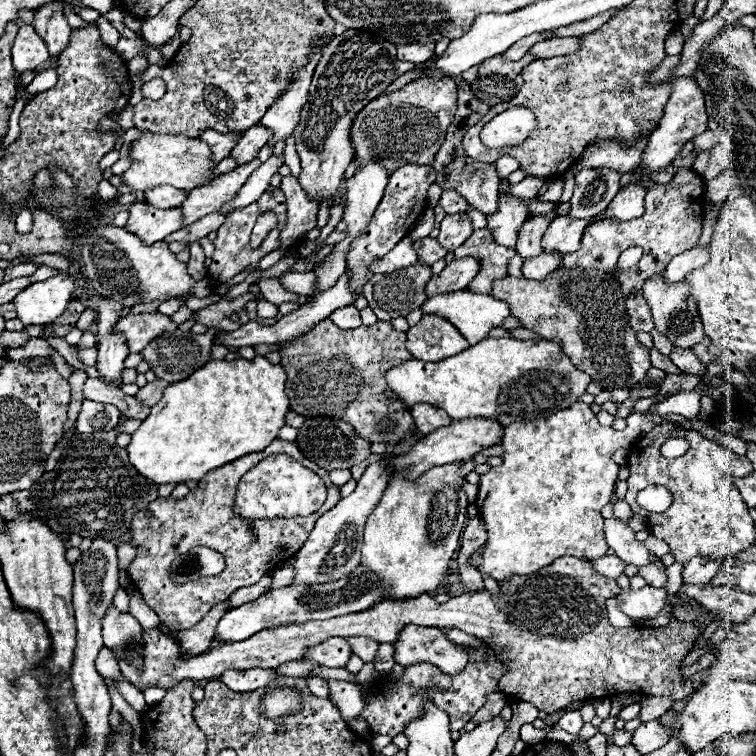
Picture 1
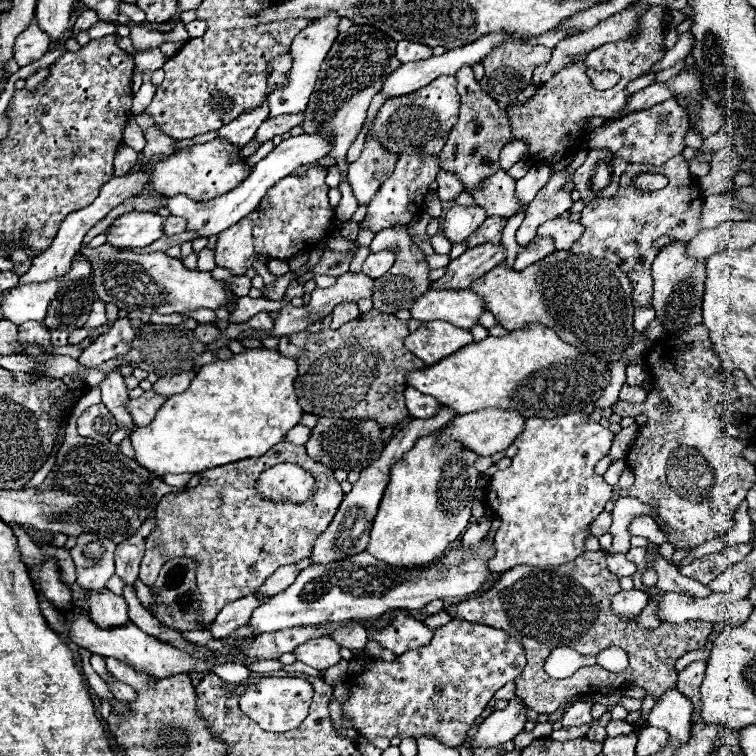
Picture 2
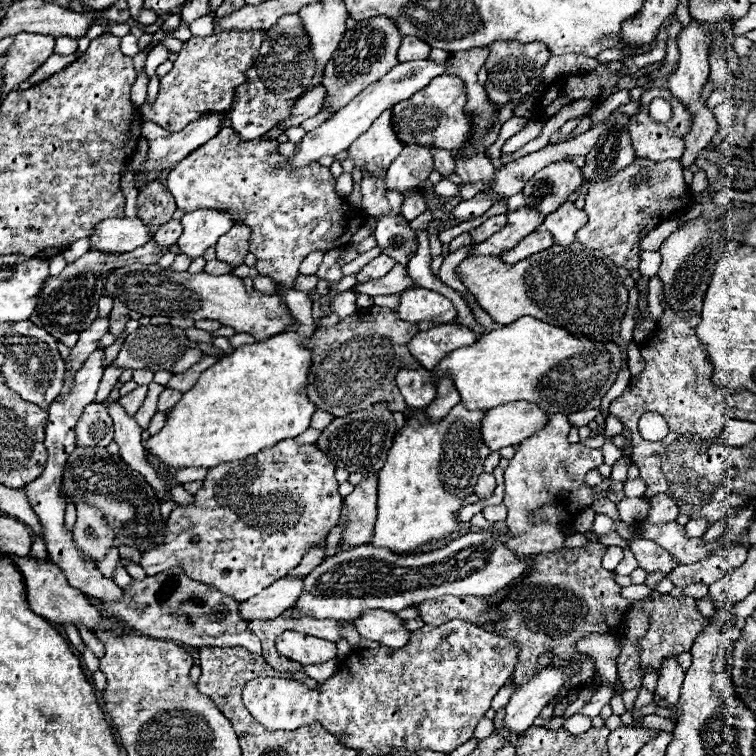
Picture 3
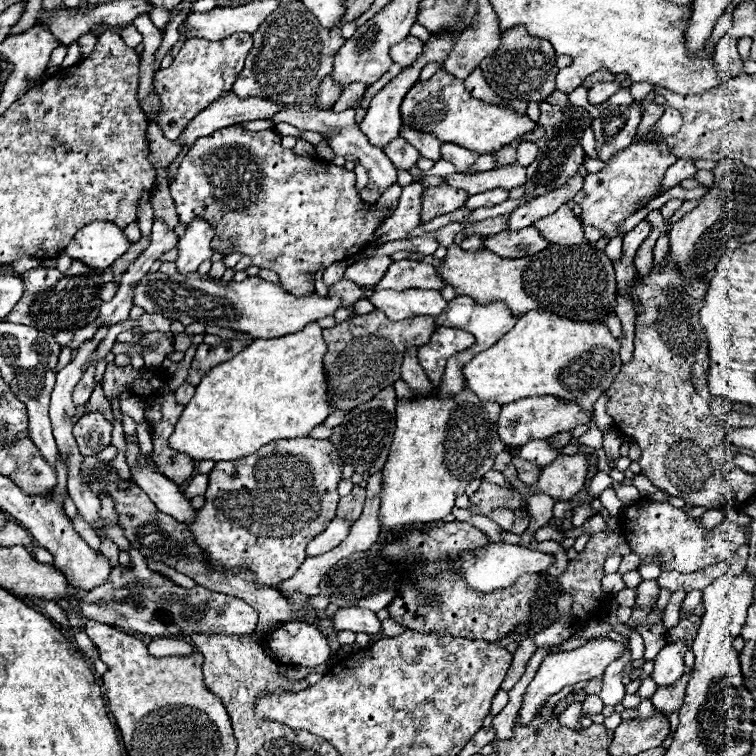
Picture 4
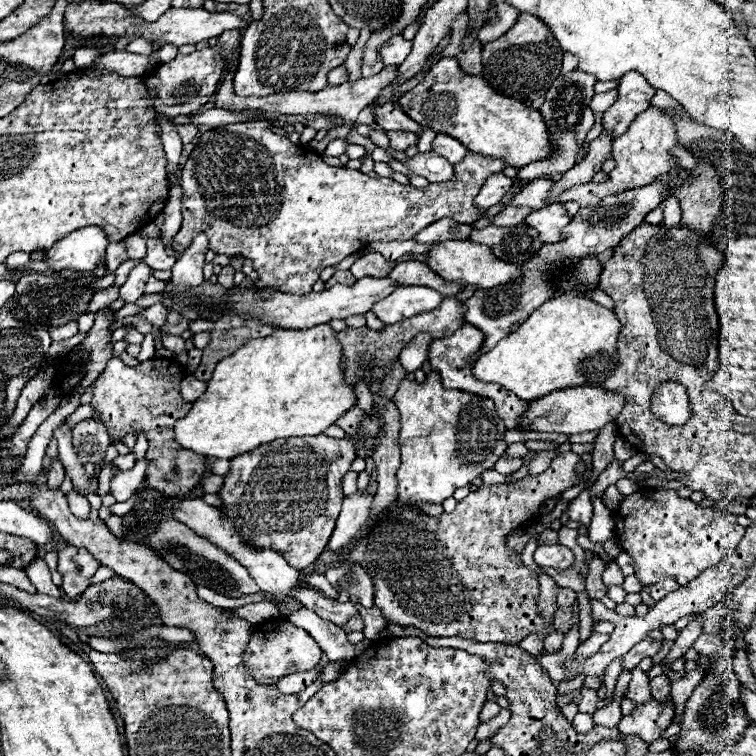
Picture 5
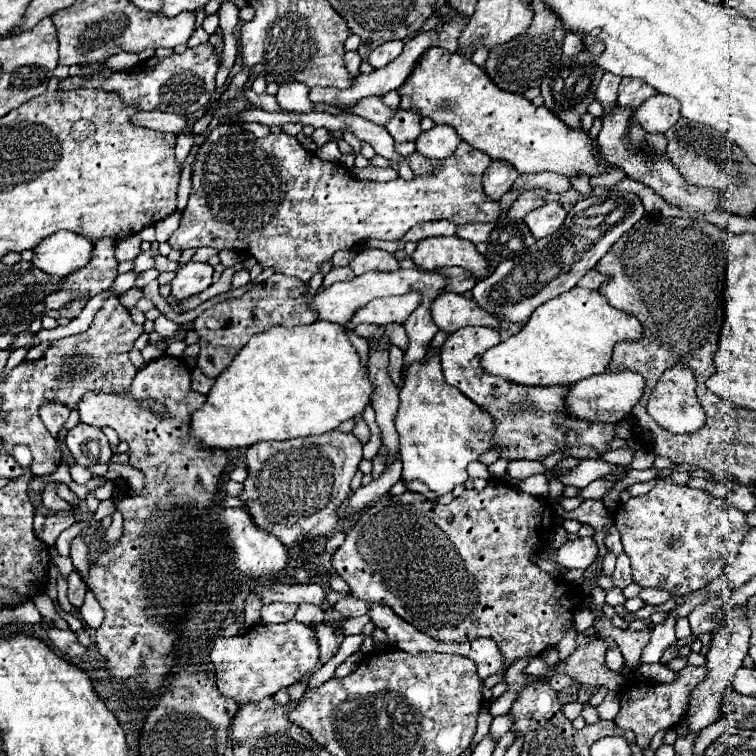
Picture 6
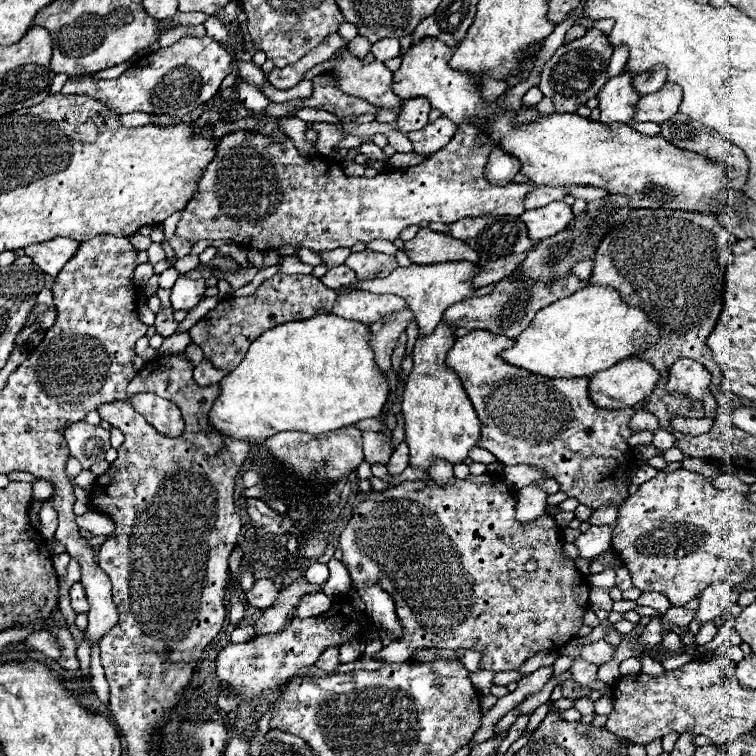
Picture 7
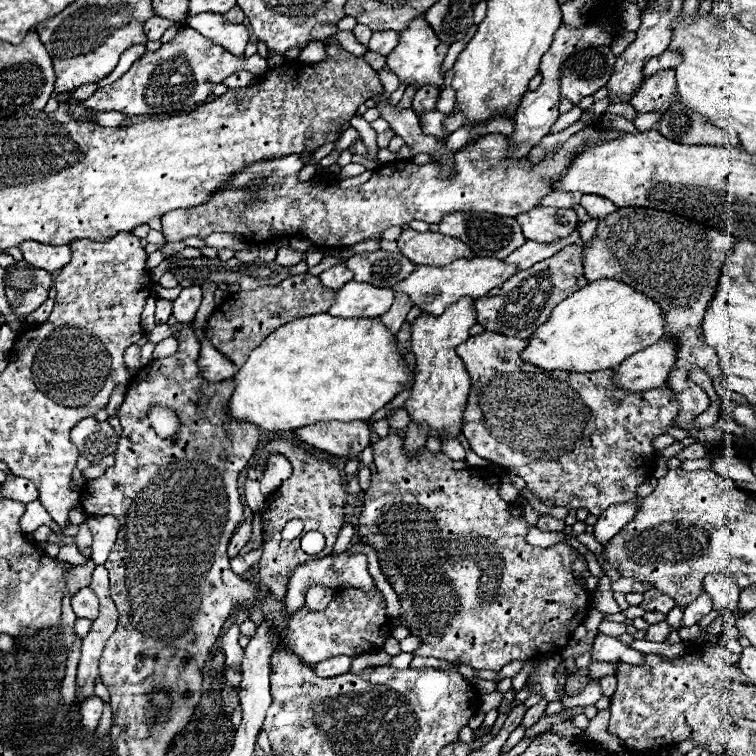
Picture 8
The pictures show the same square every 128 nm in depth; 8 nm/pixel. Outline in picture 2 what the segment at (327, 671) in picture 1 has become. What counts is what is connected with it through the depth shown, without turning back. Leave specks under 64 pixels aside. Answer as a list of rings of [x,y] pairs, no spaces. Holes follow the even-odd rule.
[[[297,661],[296,663],[292,665],[285,665],[283,669],[286,672],[302,672],[304,674],[308,674],[310,676],[316,677],[316,678],[321,678],[321,671],[314,669],[302,662]]]

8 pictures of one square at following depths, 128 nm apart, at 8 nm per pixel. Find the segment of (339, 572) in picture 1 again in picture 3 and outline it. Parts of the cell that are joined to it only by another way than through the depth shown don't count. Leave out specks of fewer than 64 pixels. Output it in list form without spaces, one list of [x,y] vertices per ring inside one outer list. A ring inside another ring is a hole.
[[[450,378],[440,380],[440,384],[436,388],[436,400],[432,404],[428,404],[428,408],[424,410],[426,420],[428,422],[442,420],[458,402],[460,402],[460,396],[458,396],[456,388],[452,388],[452,380]],[[378,474],[366,476],[354,486],[354,492],[344,498],[346,504],[346,528],[342,530],[342,546],[362,546],[372,540],[376,522],[376,500],[378,500]]]

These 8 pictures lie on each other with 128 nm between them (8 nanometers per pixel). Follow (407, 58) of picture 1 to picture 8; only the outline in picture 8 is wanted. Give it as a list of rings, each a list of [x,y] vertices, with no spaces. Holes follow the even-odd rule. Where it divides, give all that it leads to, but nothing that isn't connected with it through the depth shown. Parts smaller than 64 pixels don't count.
[[[374,32],[372,38],[370,38],[370,50],[376,52],[376,54],[382,54],[382,56],[388,56],[392,52],[392,48],[396,48],[398,44],[398,32]]]

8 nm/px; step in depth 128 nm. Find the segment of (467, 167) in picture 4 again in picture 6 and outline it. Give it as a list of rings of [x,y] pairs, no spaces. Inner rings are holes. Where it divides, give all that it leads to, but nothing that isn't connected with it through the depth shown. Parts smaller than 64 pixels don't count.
[[[440,124],[434,126],[428,132],[422,132],[422,136],[416,140],[416,152],[428,156],[428,158],[438,158],[444,160],[454,154],[462,140],[456,136],[456,130],[452,126]]]

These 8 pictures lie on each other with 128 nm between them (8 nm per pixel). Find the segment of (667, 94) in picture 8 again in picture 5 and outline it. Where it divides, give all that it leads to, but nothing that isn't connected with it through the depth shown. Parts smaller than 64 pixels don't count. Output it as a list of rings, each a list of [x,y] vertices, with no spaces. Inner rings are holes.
[[[650,106],[648,112],[642,112],[632,122],[632,126],[628,128],[626,134],[622,134],[620,138],[616,138],[612,142],[612,158],[614,158],[616,166],[608,174],[606,182],[602,182],[602,184],[590,182],[590,184],[576,186],[576,188],[564,192],[560,196],[560,202],[574,200],[584,208],[584,206],[598,204],[600,200],[604,200],[604,196],[612,196],[612,194],[620,194],[620,192],[626,192],[632,188],[640,188],[644,184],[652,184],[652,180],[656,180],[660,174],[668,174],[668,172],[672,172],[672,168],[678,166],[678,160],[672,156],[672,148],[676,148],[676,146],[678,146],[678,142],[676,142],[676,128],[674,128],[672,118],[666,116],[662,112],[662,108]],[[534,180],[530,182],[522,192],[516,194],[516,198],[512,198],[506,206],[528,206],[532,210],[540,210],[544,208],[544,198],[548,196],[548,192],[552,190],[552,180]]]

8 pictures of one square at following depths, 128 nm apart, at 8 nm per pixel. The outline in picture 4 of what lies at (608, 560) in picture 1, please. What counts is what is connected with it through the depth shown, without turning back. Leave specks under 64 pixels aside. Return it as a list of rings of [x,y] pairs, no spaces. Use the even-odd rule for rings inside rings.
[[[626,554],[626,556],[622,556],[622,564],[620,564],[620,574],[626,574],[626,572],[630,572],[630,570],[636,570],[638,568],[638,564],[640,564],[640,558],[636,556],[636,554]]]

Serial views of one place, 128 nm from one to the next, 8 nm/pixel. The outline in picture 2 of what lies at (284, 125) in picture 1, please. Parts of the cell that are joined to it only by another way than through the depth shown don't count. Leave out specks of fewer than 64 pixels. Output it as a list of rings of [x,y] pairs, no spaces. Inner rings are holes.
[[[326,14],[320,16],[312,26],[304,28],[304,32],[300,32],[292,46],[290,46],[290,56],[292,56],[292,68],[286,72],[286,84],[280,86],[278,90],[274,90],[268,96],[268,108],[270,108],[270,116],[284,116],[284,114],[300,114],[306,110],[306,104],[310,100],[310,94],[314,90],[316,78],[318,78],[318,70],[322,60],[326,58],[330,46],[334,44],[336,36],[338,36],[338,22],[340,16],[336,14]]]

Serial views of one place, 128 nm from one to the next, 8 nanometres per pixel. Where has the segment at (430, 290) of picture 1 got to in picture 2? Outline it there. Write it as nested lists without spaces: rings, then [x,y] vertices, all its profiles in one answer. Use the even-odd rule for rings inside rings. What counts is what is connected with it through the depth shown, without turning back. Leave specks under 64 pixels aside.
[[[480,244],[476,248],[466,250],[462,256],[454,258],[448,268],[446,274],[442,278],[438,278],[432,288],[438,290],[468,290],[472,280],[478,280],[484,272],[492,270],[494,266],[502,264],[506,258],[506,250],[502,246],[492,246],[492,244]]]

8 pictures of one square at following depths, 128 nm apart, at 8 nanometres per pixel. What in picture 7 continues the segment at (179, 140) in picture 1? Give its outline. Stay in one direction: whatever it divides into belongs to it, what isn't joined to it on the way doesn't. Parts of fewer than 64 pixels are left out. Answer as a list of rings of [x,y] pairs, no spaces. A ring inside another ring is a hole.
[[[460,124],[456,136],[436,156],[426,158],[418,166],[388,170],[372,178],[346,176],[342,166],[330,158],[304,158],[298,154],[294,142],[276,142],[270,136],[256,132],[236,130],[222,136],[216,142],[216,156],[206,166],[204,176],[198,182],[198,190],[182,210],[182,218],[176,226],[176,236],[190,240],[222,240],[242,246],[246,240],[248,250],[280,250],[282,246],[308,248],[314,252],[350,248],[356,242],[372,240],[396,240],[400,232],[420,222],[444,222],[452,224],[466,216],[520,216],[524,212],[524,198],[532,190],[530,184],[506,184],[494,186],[484,180],[484,166],[488,162],[492,142],[480,134],[480,128],[472,124]]]

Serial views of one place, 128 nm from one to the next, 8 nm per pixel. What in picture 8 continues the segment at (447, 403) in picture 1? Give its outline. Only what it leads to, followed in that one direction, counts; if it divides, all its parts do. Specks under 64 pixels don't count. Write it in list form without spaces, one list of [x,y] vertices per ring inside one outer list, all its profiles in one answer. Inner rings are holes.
[[[602,278],[562,300],[550,314],[548,322],[532,332],[520,358],[544,370],[596,372],[616,368],[622,360],[656,344],[664,336],[664,318],[660,306],[636,294],[630,286]]]

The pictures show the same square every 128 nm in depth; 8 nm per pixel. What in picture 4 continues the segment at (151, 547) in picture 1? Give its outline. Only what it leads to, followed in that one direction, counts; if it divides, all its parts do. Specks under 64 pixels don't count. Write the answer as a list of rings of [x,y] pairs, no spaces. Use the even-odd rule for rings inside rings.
[[[310,436],[276,440],[252,456],[220,462],[208,474],[210,482],[204,494],[206,502],[196,510],[188,530],[194,534],[196,544],[202,548],[206,562],[212,568],[244,568],[254,576],[258,586],[276,586],[300,568],[306,558],[306,544],[312,540],[312,536],[324,532],[324,528],[334,520],[340,500],[336,488],[340,482],[342,466],[344,464],[336,456],[336,448],[330,444],[330,440],[314,440]]]

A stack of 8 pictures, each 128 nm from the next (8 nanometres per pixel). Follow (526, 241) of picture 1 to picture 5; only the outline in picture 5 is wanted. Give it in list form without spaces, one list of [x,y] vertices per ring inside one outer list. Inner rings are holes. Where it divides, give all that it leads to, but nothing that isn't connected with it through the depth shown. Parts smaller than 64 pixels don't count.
[[[568,72],[564,78],[552,82],[552,88],[548,88],[548,92],[546,92],[546,102],[542,104],[540,114],[548,126],[548,138],[554,146],[554,152],[552,152],[552,156],[546,156],[540,162],[532,162],[532,164],[520,168],[518,178],[534,180],[534,178],[546,178],[546,176],[554,176],[554,174],[564,174],[566,170],[570,170],[576,164],[580,146],[584,144],[584,138],[594,124],[594,114],[588,108],[592,96],[594,96],[594,90],[592,90],[594,84],[596,84],[596,78],[582,74],[582,72]]]

